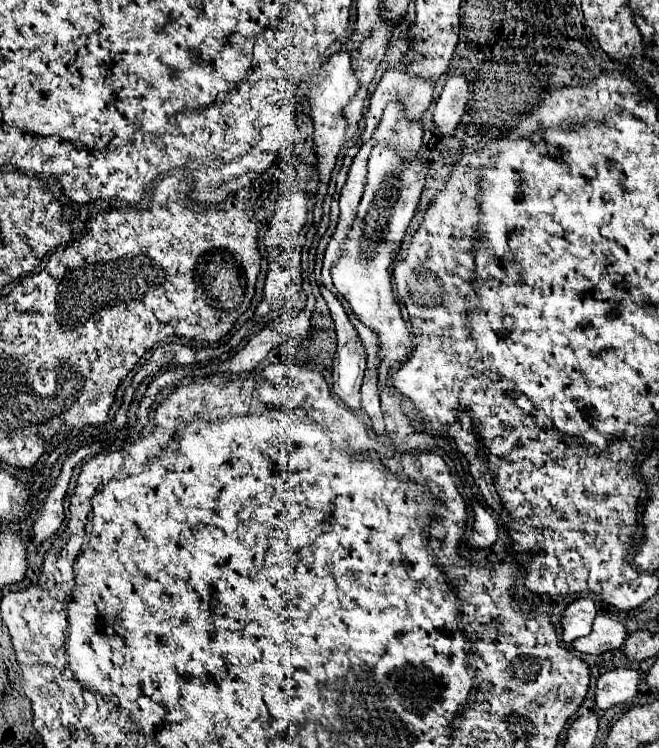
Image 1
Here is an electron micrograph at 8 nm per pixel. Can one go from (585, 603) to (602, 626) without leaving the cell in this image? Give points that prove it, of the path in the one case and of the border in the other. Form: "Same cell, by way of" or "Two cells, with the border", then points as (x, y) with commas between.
Two cells, with the border (570, 645), (575, 639), (587, 637), (591, 633), (593, 621), (598, 612), (601, 611)

